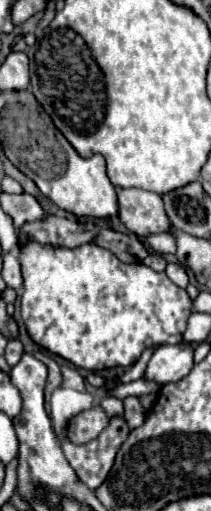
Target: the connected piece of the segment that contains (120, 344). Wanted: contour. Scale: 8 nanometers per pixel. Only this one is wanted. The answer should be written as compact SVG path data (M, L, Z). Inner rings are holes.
M24 244L20 248L20 264L22 264L22 276L24 276L24 288L22 288L22 296L20 296L20 314L22 314L22 320L24 320L24 326L30 334L30 338L50 350L52 354L58 354L62 358L66 358L68 362L72 362L74 366L78 368L84 368L84 370L104 370L104 368L114 368L114 366L132 366L140 354L154 346L154 344L180 344L182 342L182 334L186 330L186 320L188 316L192 314L192 300L190 296L186 294L186 290L178 288L174 282L168 280L166 272L154 272L152 268L140 264L140 262L134 262L134 264L124 264L120 262L112 252L108 252L106 248L100 248L96 244L84 244L80 248L52 248L52 246L42 246L42 244Z

